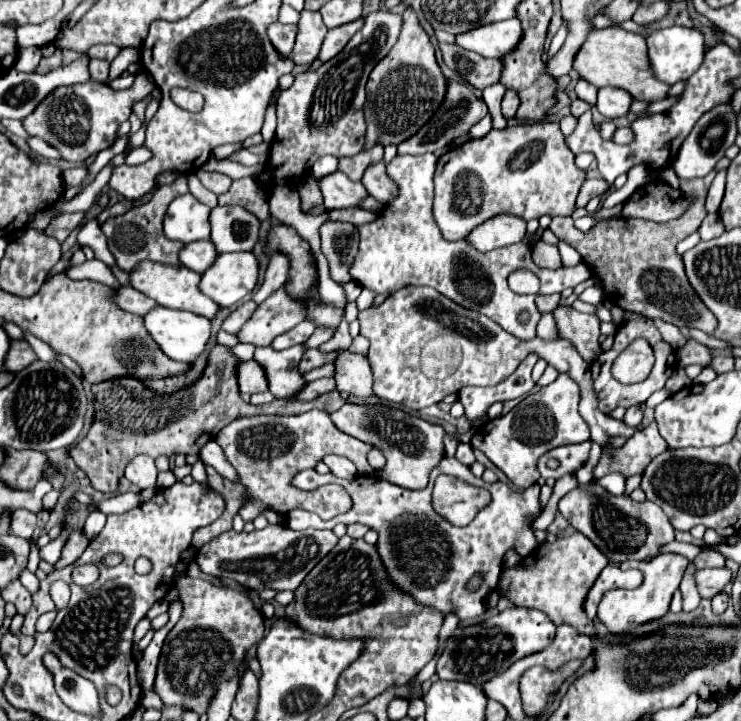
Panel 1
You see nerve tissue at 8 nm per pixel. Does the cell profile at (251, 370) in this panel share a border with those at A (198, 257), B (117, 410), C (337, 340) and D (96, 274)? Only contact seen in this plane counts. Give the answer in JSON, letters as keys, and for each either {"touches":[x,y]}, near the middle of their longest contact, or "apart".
{"A":"apart","B":{"touches":[236,378]},"C":"apart","D":"apart"}

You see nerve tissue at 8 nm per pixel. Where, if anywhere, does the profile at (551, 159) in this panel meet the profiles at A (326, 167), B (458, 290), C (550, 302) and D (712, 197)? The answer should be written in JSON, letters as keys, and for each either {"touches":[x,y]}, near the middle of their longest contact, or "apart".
{"A":"apart","B":{"touches":[433,212]},"C":"apart","D":"apart"}

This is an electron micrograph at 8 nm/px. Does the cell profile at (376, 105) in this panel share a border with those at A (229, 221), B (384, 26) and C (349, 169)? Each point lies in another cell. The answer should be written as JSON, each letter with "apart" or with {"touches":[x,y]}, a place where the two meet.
{"A":"apart","B":{"touches":[369,76]},"C":{"touches":[375,144]}}

